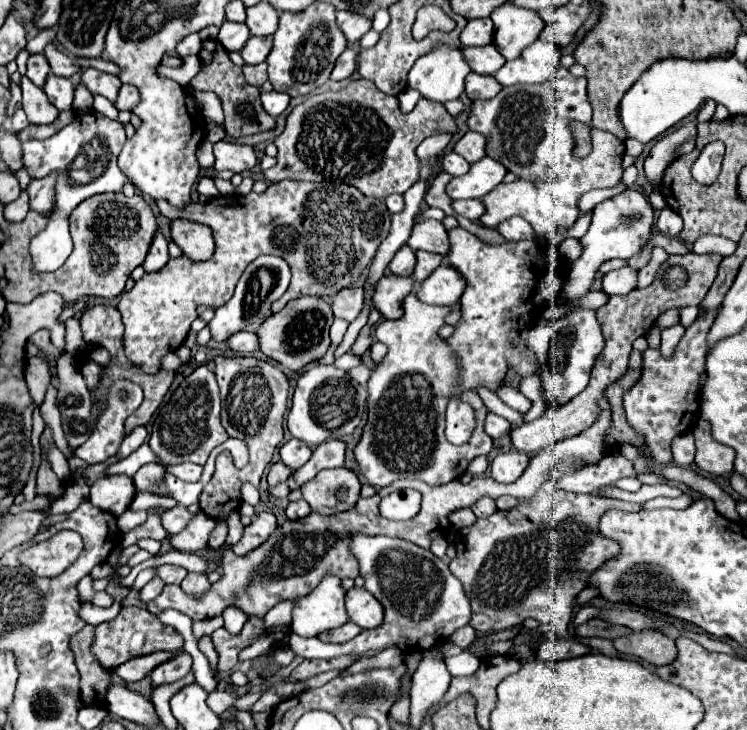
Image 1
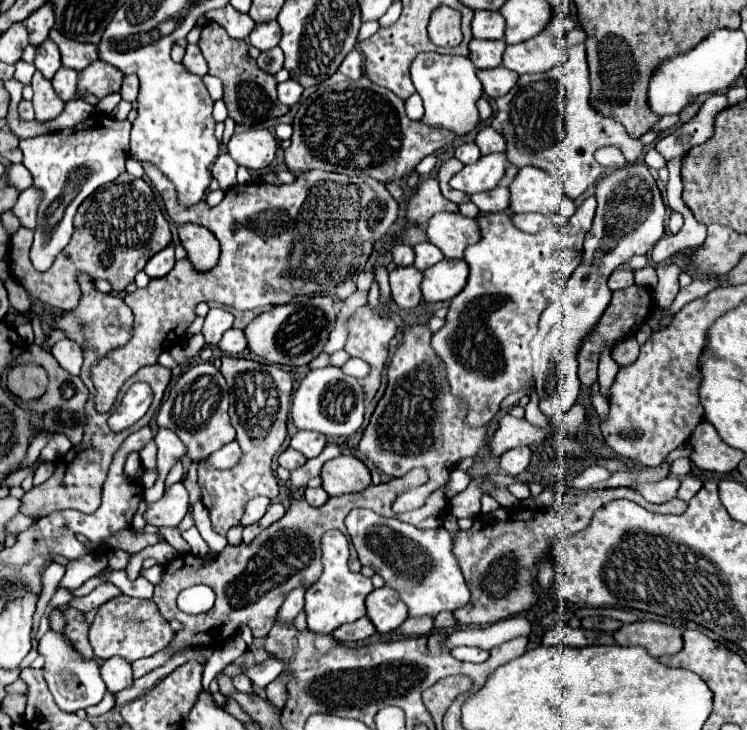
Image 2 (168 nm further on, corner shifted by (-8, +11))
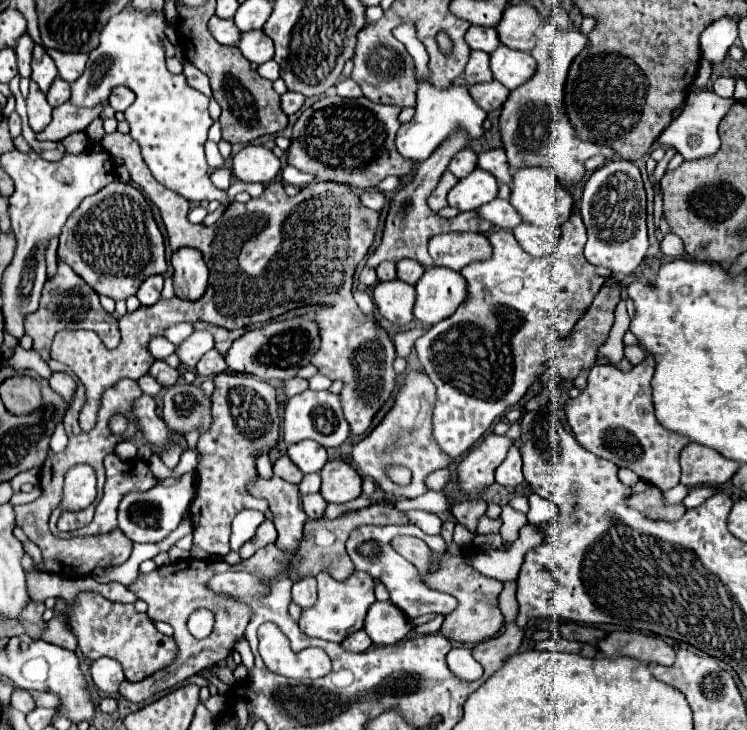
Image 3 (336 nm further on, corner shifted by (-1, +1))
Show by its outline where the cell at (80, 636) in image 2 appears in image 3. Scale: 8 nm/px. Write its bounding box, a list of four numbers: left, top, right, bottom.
[20,601,46,639]

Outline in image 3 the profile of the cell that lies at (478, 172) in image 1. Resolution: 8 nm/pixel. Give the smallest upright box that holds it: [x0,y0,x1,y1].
[448,167,498,211]

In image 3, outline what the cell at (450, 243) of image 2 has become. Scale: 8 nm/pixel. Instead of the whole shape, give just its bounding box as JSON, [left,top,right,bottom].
[428,233,492,271]

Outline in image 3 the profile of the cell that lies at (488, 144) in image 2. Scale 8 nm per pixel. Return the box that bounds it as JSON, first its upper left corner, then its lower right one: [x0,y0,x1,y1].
[478,149,512,183]

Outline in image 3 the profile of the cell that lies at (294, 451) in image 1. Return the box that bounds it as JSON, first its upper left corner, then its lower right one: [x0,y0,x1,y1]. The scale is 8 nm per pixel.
[288,441,326,473]

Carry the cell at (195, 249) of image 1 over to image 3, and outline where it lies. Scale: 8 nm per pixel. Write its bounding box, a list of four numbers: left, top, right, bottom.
[172,247,208,299]

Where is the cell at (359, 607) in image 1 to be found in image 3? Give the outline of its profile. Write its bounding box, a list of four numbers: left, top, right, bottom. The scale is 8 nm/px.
[364,601,412,645]

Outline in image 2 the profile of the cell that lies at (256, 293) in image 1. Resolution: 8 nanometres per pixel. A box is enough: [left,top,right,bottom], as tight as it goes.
[203,307,233,345]

